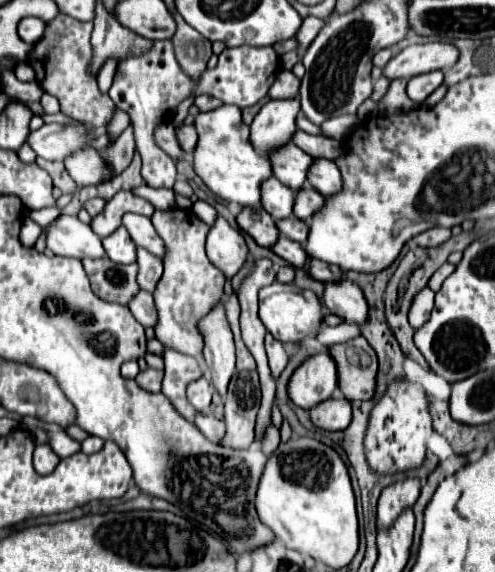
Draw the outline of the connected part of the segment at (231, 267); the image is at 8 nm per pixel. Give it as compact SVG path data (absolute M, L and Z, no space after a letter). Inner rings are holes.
M222 216L216 218L206 238L206 252L210 260L222 268L226 278L232 278L248 258L248 248L240 230L232 228Z

